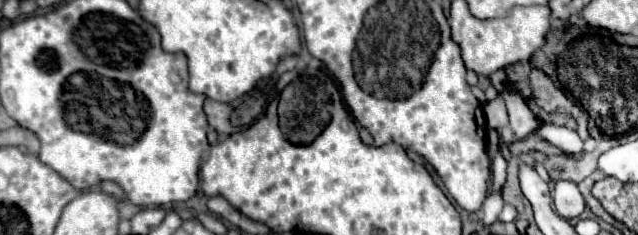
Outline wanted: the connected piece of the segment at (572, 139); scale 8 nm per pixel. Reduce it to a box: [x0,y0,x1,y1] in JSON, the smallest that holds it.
[539,125,583,153]

